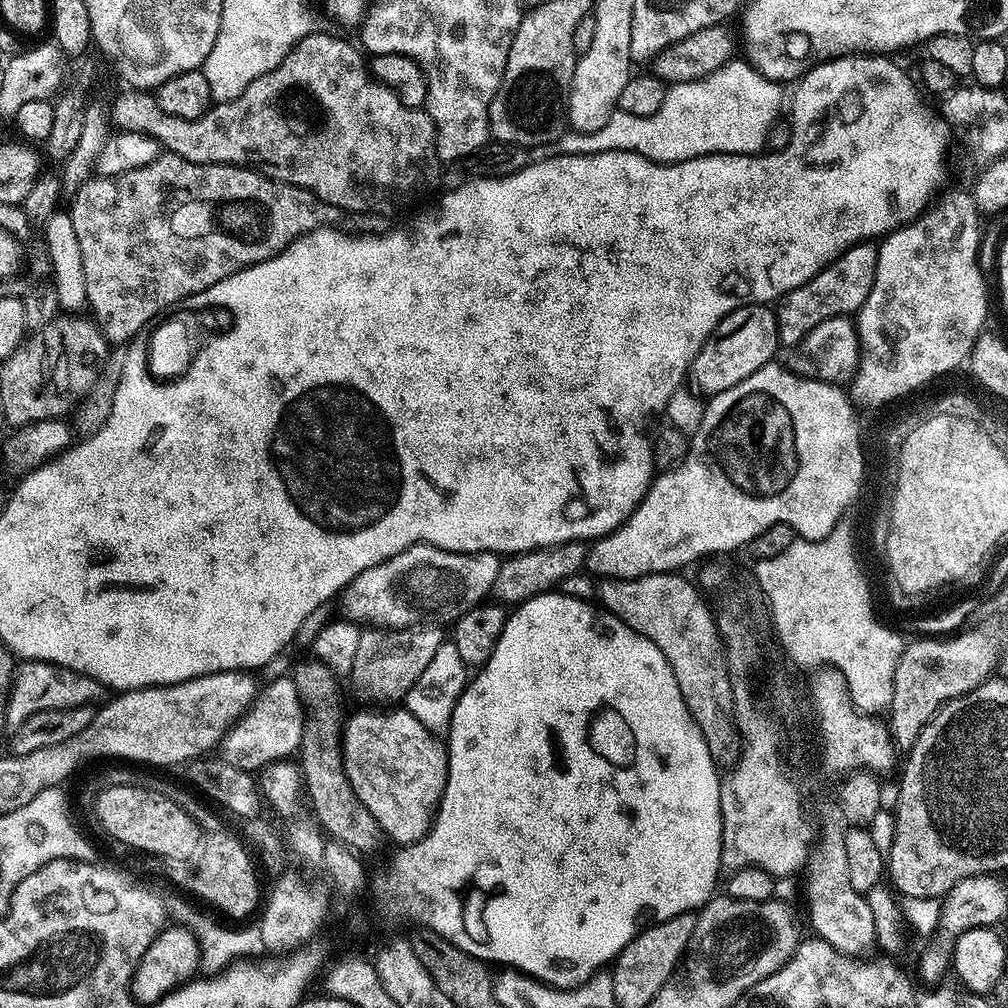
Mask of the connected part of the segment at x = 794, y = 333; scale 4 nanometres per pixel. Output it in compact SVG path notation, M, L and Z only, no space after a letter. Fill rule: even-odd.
M868 247L857 249L857 260L852 260L851 253L844 253L839 259L828 264L810 282L789 292L775 307L777 332L796 346L812 328L822 324L826 319L840 318L857 313L871 285L872 252Z

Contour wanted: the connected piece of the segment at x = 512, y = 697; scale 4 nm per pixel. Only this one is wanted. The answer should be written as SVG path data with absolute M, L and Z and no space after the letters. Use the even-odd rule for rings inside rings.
M553 590L553 591L550 591L550 592L543 592L543 594L541 594L541 595L540 595L540 596L535 596L535 597L534 597L534 598L530 598L530 599L529 599L529 600L528 600L528 601L527 601L527 602L526 602L526 603L524 603L524 604L522 604L522 605L519 605L519 607L517 607L517 608L516 608L516 609L515 609L515 611L513 611L513 612L512 612L512 613L511 613L511 615L509 615L509 616L508 616L508 617L507 617L507 620L506 620L506 622L505 622L505 624L504 624L504 628L503 628L503 630L502 630L502 631L501 631L501 634L500 634L500 637L498 637L498 638L497 638L497 644L496 644L496 645L495 645L495 646L494 646L494 650L493 650L493 654L492 654L492 656L491 656L491 657L490 657L490 658L489 658L489 660L488 660L488 661L487 661L487 662L485 662L485 664L483 664L483 666L482 666L482 667L481 667L481 668L480 668L480 669L479 669L479 671L477 671L477 672L476 672L476 673L475 673L475 675L473 675L473 676L472 676L472 677L471 677L471 679L469 679L469 680L468 680L468 681L467 681L467 688L466 688L466 689L464 689L464 692L463 692L463 693L461 693L461 695L460 695L460 696L459 696L459 698L457 698L457 704L456 704L456 705L455 705L455 706L454 706L454 708L453 708L453 716L452 716L452 720L451 720L451 724L450 724L450 726L449 726L449 730L448 730L448 733L447 733L447 735L446 735L446 749L447 749L447 752L448 752L448 777L447 777L447 778L446 778L446 786L445 786L445 787L444 787L444 793L443 793L443 794L442 794L442 798L441 798L441 799L440 799L440 807L439 807L439 808L437 808L437 809L436 809L436 815L435 815L435 817L434 817L434 823L433 823L433 826L432 826L432 829L431 829L431 830L429 830L429 831L428 831L428 832L427 832L427 834L426 834L426 835L425 835L425 836L424 836L424 837L422 837L422 839L421 839L421 840L420 840L420 900L424 900L424 912L423 912L423 914L422 914L422 915L421 915L421 916L419 916L419 917L418 917L418 920L419 920L419 923L420 923L420 924L421 924L421 925L424 925L424 926L427 926L427 927L428 927L428 928L429 928L429 929L435 929L435 932L437 932L437 934L439 934L439 935L440 935L440 936L442 936L442 937L447 937L447 938L457 938L457 937L456 937L456 936L465 936L465 938L466 938L466 939L468 939L468 940L469 940L469 942L470 942L470 943L472 943L472 944L476 944L476 943L478 943L478 942L479 942L479 940L480 940L480 954L479 954L479 953L478 953L478 956L479 956L479 959L480 959L480 960L481 960L481 961L483 961L483 963L484 963L484 964L485 964L485 965L488 965L488 966L491 966L491 965L490 965L490 964L496 964L496 963L498 963L498 962L499 962L499 960L501 960L501 962L502 962L502 963L504 963L504 964L502 964L502 965L503 965L503 967L504 967L504 968L505 968L505 969L515 969L515 970L516 970L516 971L517 971L517 972L520 972L520 973L523 973L523 974L524 974L524 975L526 975L526 976L530 976L530 977L532 977L532 978L533 978L533 979L535 979L535 980L539 980L539 981L540 981L540 982L541 982L541 983L543 983L543 984L544 984L544 985L547 985L547 986L548 986L548 987L549 987L549 988L555 988L555 989L557 989L557 988L558 988L558 987L559 987L559 986L584 986L584 985L586 985L586 984L584 984L584 983L586 983L586 982L587 982L587 980L588 980L588 976L592 976L592 975L594 975L594 974L595 974L595 972L596 972L596 971L598 971L598 970L599 970L599 968L600 968L600 966L599 966L599 964L600 964L600 963L602 963L602 962L604 962L604 963L606 963L606 964L607 964L607 966L608 966L608 965L611 965L611 964L612 964L612 963L613 963L613 961L615 961L615 959L616 959L616 957L617 957L617 956L618 956L618 955L619 955L619 953L620 953L620 952L621 952L621 951L622 951L622 950L623 950L623 948L624 948L624 947L625 947L625 946L627 946L627 944L628 944L628 941L629 941L629 939L630 939L630 938L631 938L631 937L634 937L634 936L636 936L636 934L637 934L637 932L638 932L638 929L639 929L639 928L640 928L640 927L641 927L641 925L643 925L643 924L644 924L644 923L645 923L645 922L659 922L659 921L664 921L664 920L668 920L668 919L672 919L672 918L674 918L674 917L675 917L675 916L677 916L677 914L681 914L681 913L691 913L691 912L692 912L692 911L693 911L693 908L694 908L694 907L692 907L692 904L700 904L700 905L696 905L696 906L704 906L704 905L707 905L707 903L708 903L708 901L709 901L709 900L711 900L711 899L713 899L713 896L714 896L714 893L715 893L715 892L716 892L716 891L717 891L717 889L716 889L716 890L715 890L715 888L716 888L716 879L718 879L718 878L719 878L719 876L722 876L722 853L723 853L723 851L724 851L724 838L723 838L723 834L724 834L724 818L723 818L723 816L721 816L721 815L720 815L720 785L721 785L721 783L722 783L722 776L721 776L721 773L719 773L719 774L718 774L718 773L716 773L716 772L719 772L719 771L718 771L718 766L717 766L717 764L716 764L716 763L715 763L715 762L714 762L714 761L713 761L713 760L712 760L712 755L711 755L711 754L710 754L710 750L709 750L709 749L708 749L708 747L707 747L707 746L706 746L706 738L702 738L702 730L698 730L698 722L694 722L694 718L693 718L693 717L692 717L692 715L691 715L691 714L690 714L690 710L686 710L686 702L682 702L682 690L678 690L678 678L674 678L674 670L670 670L670 662L666 662L666 657L664 657L664 655L663 655L663 654L662 654L662 650L658 650L658 646L654 646L654 642L650 642L650 638L642 638L642 637L641 637L641 636L640 636L640 635L638 635L638 633L636 633L636 632L635 632L635 631L634 631L634 630L630 630L630 626L626 626L626 625L625 625L625 624L623 624L623 623L622 623L622 621L620 621L620 620L619 620L619 619L618 619L618 617L617 617L617 616L614 616L614 615L612 615L612 613L611 613L611 612L609 612L609 611L607 611L607 610L601 610L601 609L600 609L600 608L599 608L599 607L597 607L597 605L596 605L596 604L595 604L595 603L590 603L590 604L587 604L587 603L586 603L586 602L578 602L578 601L577 601L577 600L575 600L575 599L574 599L574 598L566 598L566 597L565 597L565 596L564 596L564 595L563 595L563 594L561 594L561 593L560 593L560 591L559 591L559 590Z

